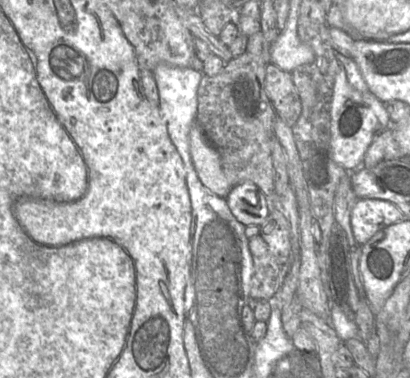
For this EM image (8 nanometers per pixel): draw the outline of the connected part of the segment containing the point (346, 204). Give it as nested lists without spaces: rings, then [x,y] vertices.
[[[351,172],[341,179],[334,198],[334,216],[337,224],[344,230],[348,241],[352,247],[357,246],[352,226],[351,213],[359,200],[355,194],[351,182]]]

